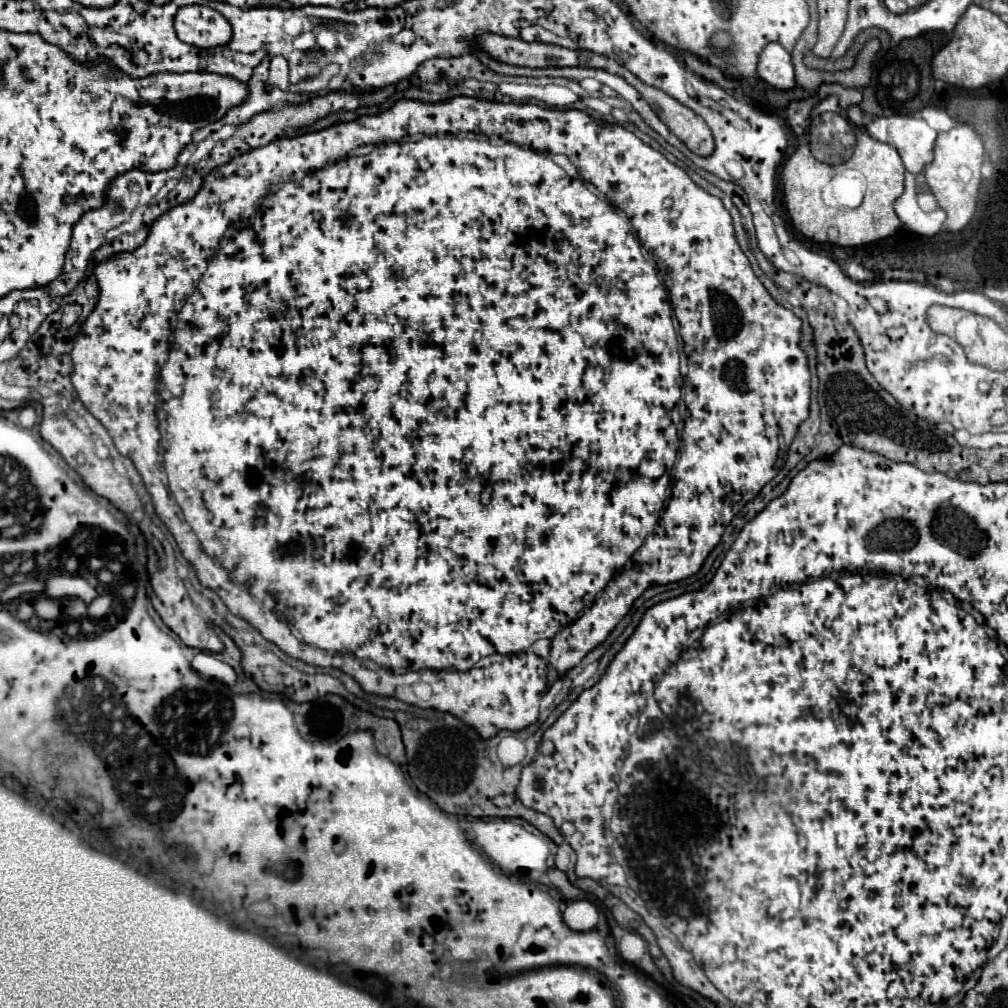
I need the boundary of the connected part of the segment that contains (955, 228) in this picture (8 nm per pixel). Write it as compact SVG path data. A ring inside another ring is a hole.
M959 123L957 127L939 133L935 141L935 159L925 167L925 179L939 207L947 213L945 231L959 233L973 219L977 209L977 199L979 199L979 187L981 187L983 155L985 155L983 141L973 131L973 127Z

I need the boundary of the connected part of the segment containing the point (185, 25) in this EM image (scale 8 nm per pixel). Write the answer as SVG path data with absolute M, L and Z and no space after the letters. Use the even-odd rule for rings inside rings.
M185 5L175 13L177 37L199 49L227 45L231 41L231 25L211 7Z

